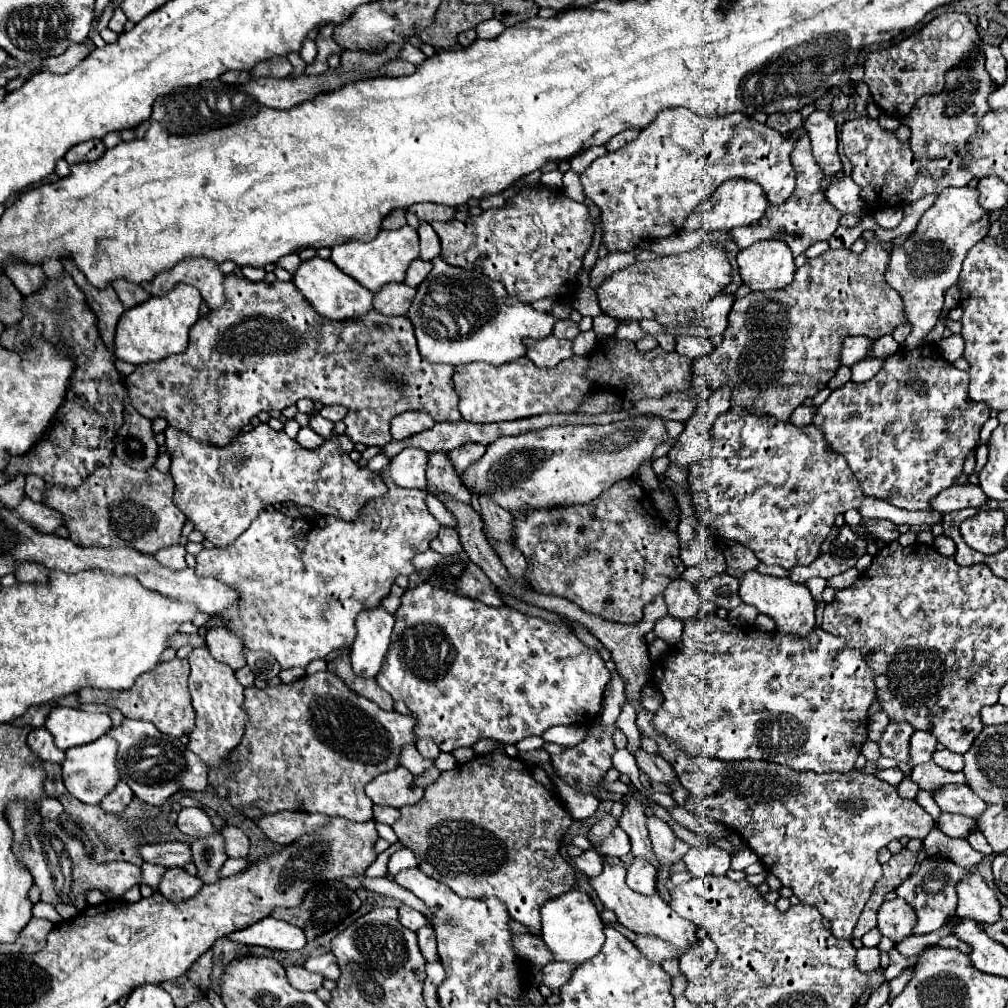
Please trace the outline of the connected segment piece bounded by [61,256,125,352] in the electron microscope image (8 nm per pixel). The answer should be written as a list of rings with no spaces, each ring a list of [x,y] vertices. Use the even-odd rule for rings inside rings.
[[[61,258],[63,268],[73,276],[75,284],[85,292],[87,304],[89,308],[93,308],[95,316],[97,316],[97,328],[99,328],[99,336],[103,340],[103,344],[113,352],[115,350],[115,328],[117,322],[121,318],[121,314],[125,312],[123,304],[117,300],[117,294],[113,292],[113,286],[107,284],[105,288],[95,288],[93,284],[87,282],[85,274],[79,272],[79,268],[75,268],[75,262],[71,258]]]

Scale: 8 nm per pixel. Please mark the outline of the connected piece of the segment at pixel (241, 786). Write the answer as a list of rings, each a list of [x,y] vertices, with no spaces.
[[[317,672],[313,676],[303,676],[293,684],[279,684],[275,688],[245,688],[243,708],[249,714],[249,724],[233,754],[233,760],[239,762],[233,766],[237,772],[233,780],[225,782],[225,788],[229,790],[227,800],[235,808],[253,804],[271,814],[301,810],[341,816],[351,822],[373,820],[373,802],[365,794],[365,786],[375,776],[397,768],[401,748],[415,742],[417,720],[413,720],[413,716],[381,710],[377,704],[347,688],[333,672]]]

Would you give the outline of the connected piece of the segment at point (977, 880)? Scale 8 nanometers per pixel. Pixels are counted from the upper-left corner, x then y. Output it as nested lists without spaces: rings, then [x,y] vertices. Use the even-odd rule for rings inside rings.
[[[973,872],[957,884],[957,916],[971,918],[985,924],[995,924],[1001,920],[1001,904],[995,892],[983,882],[983,878]]]

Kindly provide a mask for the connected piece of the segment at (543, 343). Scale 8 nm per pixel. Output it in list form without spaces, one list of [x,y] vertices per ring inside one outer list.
[[[555,336],[547,338],[529,338],[527,344],[527,358],[539,366],[539,368],[553,368],[559,362],[573,356],[573,342],[571,340],[559,340]]]

